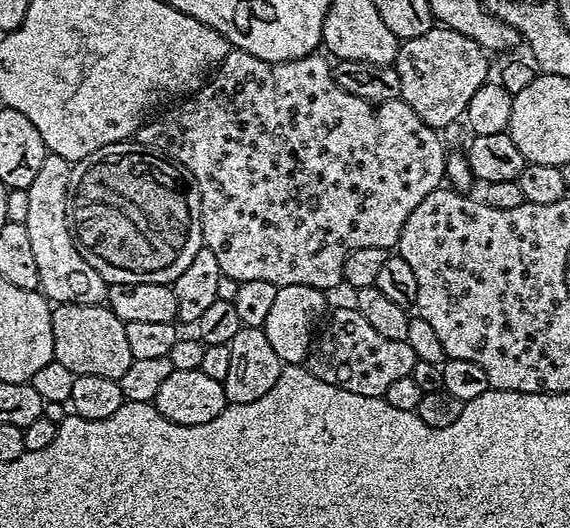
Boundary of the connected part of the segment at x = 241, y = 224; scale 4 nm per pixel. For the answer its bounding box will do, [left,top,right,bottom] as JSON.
[135,49,447,293]

